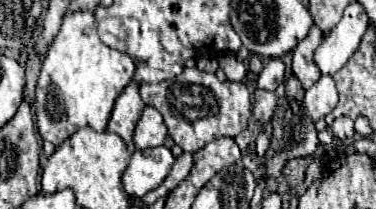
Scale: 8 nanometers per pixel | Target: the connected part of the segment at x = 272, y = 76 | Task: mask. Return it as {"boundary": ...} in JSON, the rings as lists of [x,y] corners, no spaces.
{"boundary":[[[269,59],[263,67],[263,71],[259,73],[257,87],[267,89],[267,91],[275,91],[277,85],[283,81],[283,75],[285,75],[283,61],[281,59]]]}

